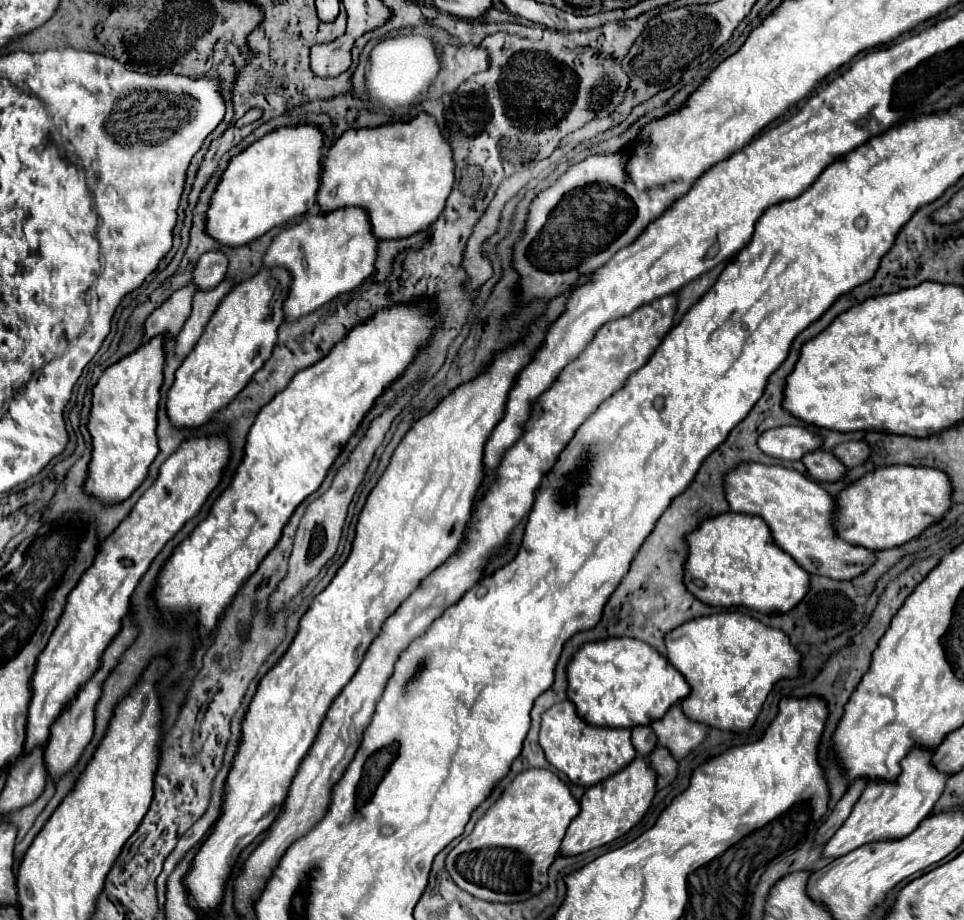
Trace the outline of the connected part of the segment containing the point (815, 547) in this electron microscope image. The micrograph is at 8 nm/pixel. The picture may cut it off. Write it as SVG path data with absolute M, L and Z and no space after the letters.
M741 463L723 477L723 489L731 511L761 517L769 525L775 543L807 573L839 581L853 579L871 567L873 551L849 545L835 535L831 525L833 497L801 473L761 463Z

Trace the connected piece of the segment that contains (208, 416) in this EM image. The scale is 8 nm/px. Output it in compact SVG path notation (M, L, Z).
M263 267L255 277L237 283L225 295L201 339L177 369L175 383L167 393L167 417L175 429L195 429L213 421L263 367L275 347L277 329L283 323L281 303L289 281L285 269Z

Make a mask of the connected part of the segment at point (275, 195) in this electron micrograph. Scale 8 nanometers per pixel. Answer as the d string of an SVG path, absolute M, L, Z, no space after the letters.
M297 125L297 127L281 127L255 141L243 153L235 155L225 173L221 175L217 189L211 195L211 203L207 209L205 231L211 239L227 247L243 247L277 225L287 223L289 219L303 215L315 205L315 193L319 187L321 175L321 143L323 135L315 125Z

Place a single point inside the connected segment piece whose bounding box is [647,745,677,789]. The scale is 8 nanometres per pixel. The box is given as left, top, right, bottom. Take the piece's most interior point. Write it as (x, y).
(665, 766)

